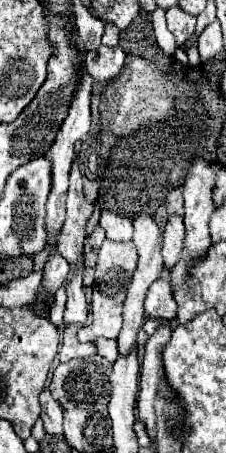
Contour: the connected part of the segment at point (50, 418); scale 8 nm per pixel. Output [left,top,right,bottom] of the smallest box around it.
[41,389,63,435]

